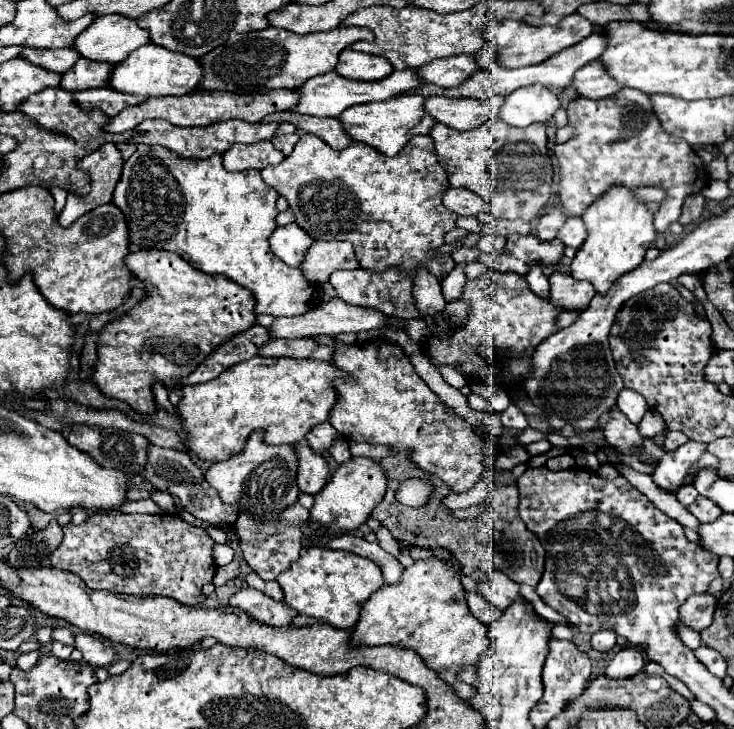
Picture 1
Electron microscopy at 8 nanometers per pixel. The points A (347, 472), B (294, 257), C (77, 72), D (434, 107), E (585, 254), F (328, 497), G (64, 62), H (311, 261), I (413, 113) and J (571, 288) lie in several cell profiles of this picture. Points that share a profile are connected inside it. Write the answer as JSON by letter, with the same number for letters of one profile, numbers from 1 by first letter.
{"A":1,"B":2,"C":3,"D":4,"E":5,"F":1,"G":6,"H":7,"I":8,"J":9}

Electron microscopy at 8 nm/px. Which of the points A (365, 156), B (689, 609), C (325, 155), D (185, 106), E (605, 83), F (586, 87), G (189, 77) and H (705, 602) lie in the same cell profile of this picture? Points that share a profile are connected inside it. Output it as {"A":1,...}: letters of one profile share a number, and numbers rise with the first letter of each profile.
{"A":1,"B":2,"C":1,"D":3,"E":4,"F":4,"G":5,"H":2}

